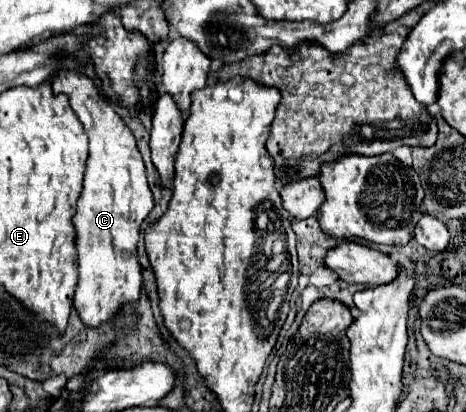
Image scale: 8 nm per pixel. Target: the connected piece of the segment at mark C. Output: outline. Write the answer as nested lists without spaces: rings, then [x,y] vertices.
[[[58,70],[52,78],[52,92],[64,92],[70,98],[70,106],[78,120],[84,124],[84,132],[90,138],[90,158],[84,174],[84,190],[76,204],[76,214],[72,218],[76,230],[76,266],[78,266],[78,282],[74,292],[74,308],[84,322],[84,326],[98,328],[104,322],[110,322],[126,304],[138,302],[142,290],[142,268],[136,258],[136,244],[140,236],[140,226],[148,218],[154,208],[154,198],[146,182],[146,170],[136,146],[136,138],[132,130],[124,124],[124,120],[114,112],[106,98],[100,96],[94,80],[76,70]]]

